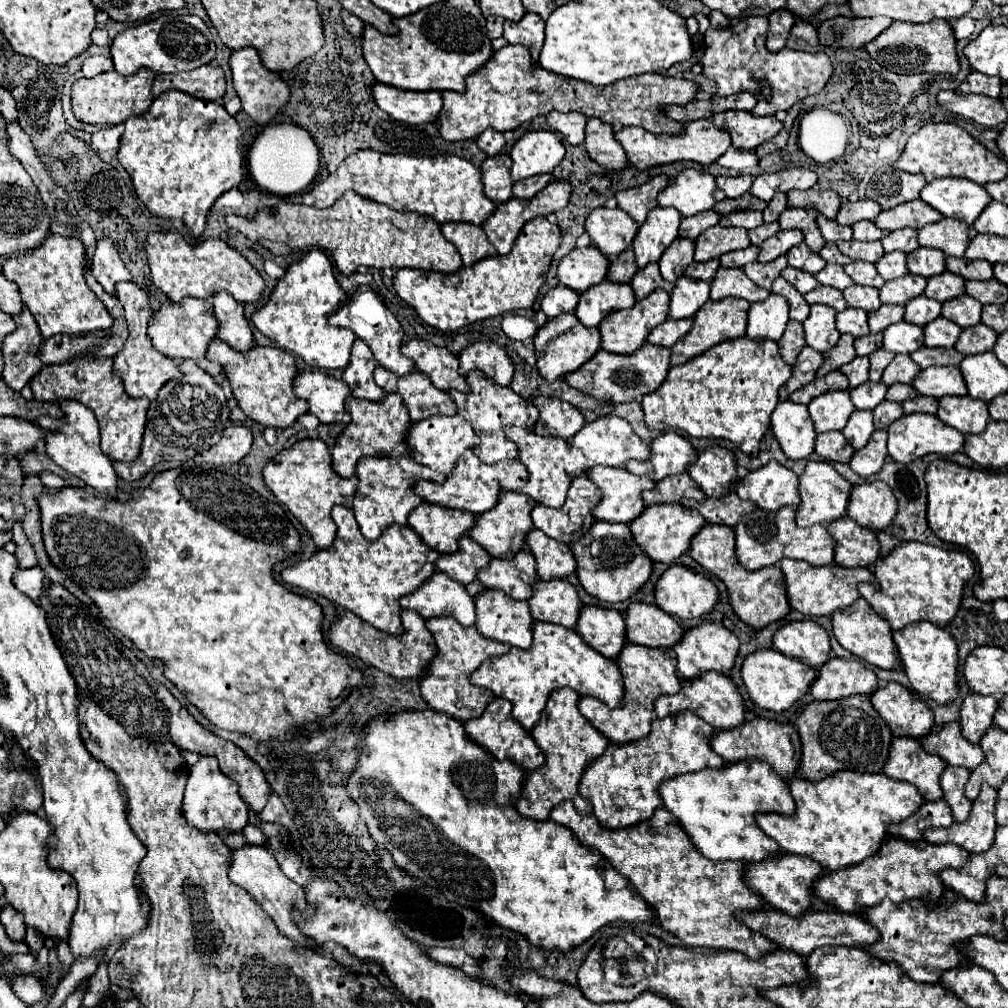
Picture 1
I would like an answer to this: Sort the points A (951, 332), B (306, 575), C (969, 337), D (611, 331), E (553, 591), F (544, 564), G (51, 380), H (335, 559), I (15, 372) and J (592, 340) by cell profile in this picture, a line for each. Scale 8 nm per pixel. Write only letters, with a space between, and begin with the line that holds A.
A
B H
C
D
E
F
G
I
J

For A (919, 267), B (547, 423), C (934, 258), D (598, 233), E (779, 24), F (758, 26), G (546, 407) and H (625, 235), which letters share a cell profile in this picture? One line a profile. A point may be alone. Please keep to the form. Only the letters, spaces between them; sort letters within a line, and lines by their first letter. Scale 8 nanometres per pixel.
A C
B G
D H
E
F

